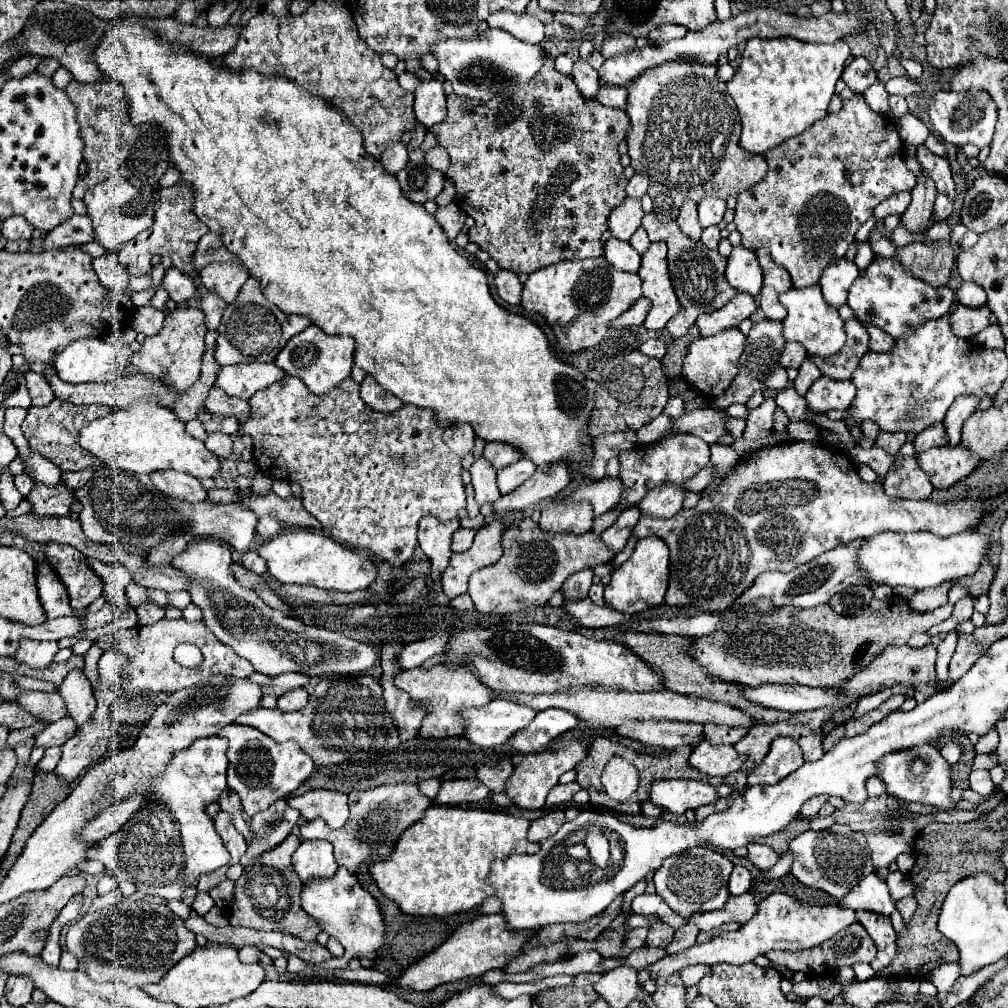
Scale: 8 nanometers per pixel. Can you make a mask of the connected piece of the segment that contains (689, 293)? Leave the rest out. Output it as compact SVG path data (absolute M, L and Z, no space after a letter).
M649 212L649 214L645 214L641 226L647 230L649 240L663 240L669 246L669 254L667 254L669 274L671 274L675 294L681 302L681 310L679 310L677 316L673 316L667 322L667 330L673 338L681 338L689 330L689 326L695 324L695 320L701 314L713 312L713 310L725 306L735 296L735 290L725 280L727 258L721 256L717 250L709 250L701 240L691 240L689 236L685 236L679 230L675 220L667 222L667 224L661 224L657 220L657 216L653 212Z

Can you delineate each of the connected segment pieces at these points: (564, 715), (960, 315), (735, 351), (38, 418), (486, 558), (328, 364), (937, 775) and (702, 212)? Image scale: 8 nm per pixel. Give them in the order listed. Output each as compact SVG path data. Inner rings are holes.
M549 708L543 712L537 712L533 722L519 730L515 736L507 740L507 746L513 750L513 754L533 754L543 750L553 738L565 734L567 730L575 728L577 720L571 712Z
M957 304L955 312L951 312L953 332L961 338L971 338L989 326L989 316L991 316L989 306L967 308Z
M739 328L721 330L711 338L697 338L687 348L687 356L683 360L683 378L691 386L695 386L703 396L717 398L729 388L733 378L739 374L739 358L743 350L745 350L745 336Z
M59 398L51 400L51 404L43 406L43 408L29 408L29 414L23 422L23 434L29 442L29 448L37 454L41 454L43 458L51 460L61 474L65 472L75 472L75 470L83 470L83 468L101 468L101 462L91 454L85 452L83 448L79 448L79 432L85 424L89 424L91 420L97 420L101 416L107 416L111 412L109 406L105 404L71 404L71 402L63 402Z
M493 520L477 530L475 542L467 552L451 556L449 566L441 574L443 592L449 598L457 598L465 594L469 576L485 566L495 564L503 556L503 546L501 546L503 532L505 532L505 524L501 520Z
M311 324L285 344L285 348L275 358L275 364L285 374L301 378L313 394L325 394L341 380L349 378L353 366L353 348L355 340L351 336L329 336L319 326Z
M921 744L917 748L907 748L901 752L885 754L879 764L879 772L875 774L879 780L885 782L887 794L897 796L905 802L919 802L925 806L933 806L939 812L957 812L959 802L951 800L951 766L941 756L939 748L931 744Z
M705 196L699 202L699 224L703 228L719 224L723 220L725 210L727 210L727 204L725 204L723 198L719 198L719 196Z

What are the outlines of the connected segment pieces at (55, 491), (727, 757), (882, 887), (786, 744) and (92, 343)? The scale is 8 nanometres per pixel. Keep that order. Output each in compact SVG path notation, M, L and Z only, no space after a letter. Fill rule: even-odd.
M35 480L33 490L27 494L27 502L31 502L31 512L35 516L71 516L71 504L77 502L73 488L69 488L63 480L57 486L45 486Z
M703 740L697 748L693 748L691 764L709 774L709 776L727 776L741 768L743 762L747 762L747 756L739 756L733 744L711 744Z
M873 872L865 876L843 900L837 902L841 908L851 908L851 910L867 910L867 912L877 912L883 916L889 916L895 910L895 902L889 896L887 884Z
M777 738L771 742L771 748L767 756L761 760L759 766L755 766L747 774L747 784L757 786L757 784L775 784L795 772L803 764L803 754L801 748L795 740L791 738Z
M81 338L71 342L53 358L53 368L57 376L71 384L81 382L113 382L123 376L123 370L129 366L129 356L133 352L123 344L111 344L103 338Z

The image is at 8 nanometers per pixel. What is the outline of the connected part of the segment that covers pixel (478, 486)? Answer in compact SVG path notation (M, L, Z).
M477 456L473 466L469 468L471 472L471 478L473 478L473 488L475 488L475 500L477 504L485 504L485 502L495 502L501 492L495 484L495 478L497 478L497 470L487 464L487 460L483 456Z

